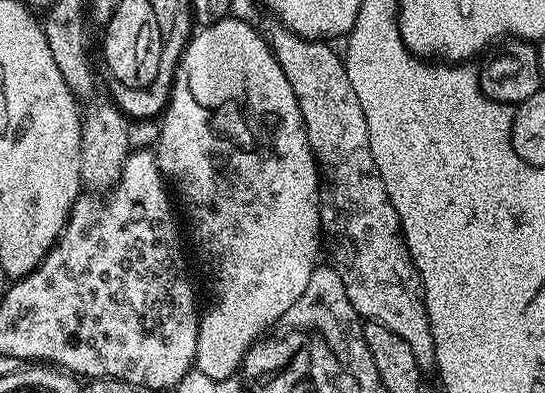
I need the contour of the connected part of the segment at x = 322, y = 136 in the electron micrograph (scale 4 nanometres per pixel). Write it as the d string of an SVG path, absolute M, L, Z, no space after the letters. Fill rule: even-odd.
M276 16L266 17L264 22L263 36L272 48L277 63L283 68L287 84L291 84L295 92L305 121L307 140L317 160L321 191L321 233L324 249L326 251L329 249L328 265L333 266L335 272L339 272L343 288L347 288L347 300L355 304L355 312L391 328L395 336L403 336L403 340L407 340L408 346L411 347L421 371L432 371L437 365L435 340L431 336L431 324L425 307L421 277L401 234L401 221L395 212L395 204L391 204L387 196L387 188L379 176L375 156L371 156L363 104L359 104L359 96L355 96L355 88L351 88L351 80L347 80L342 55L338 51L336 54L329 47L332 45L328 41L301 38L295 32L288 30Z

